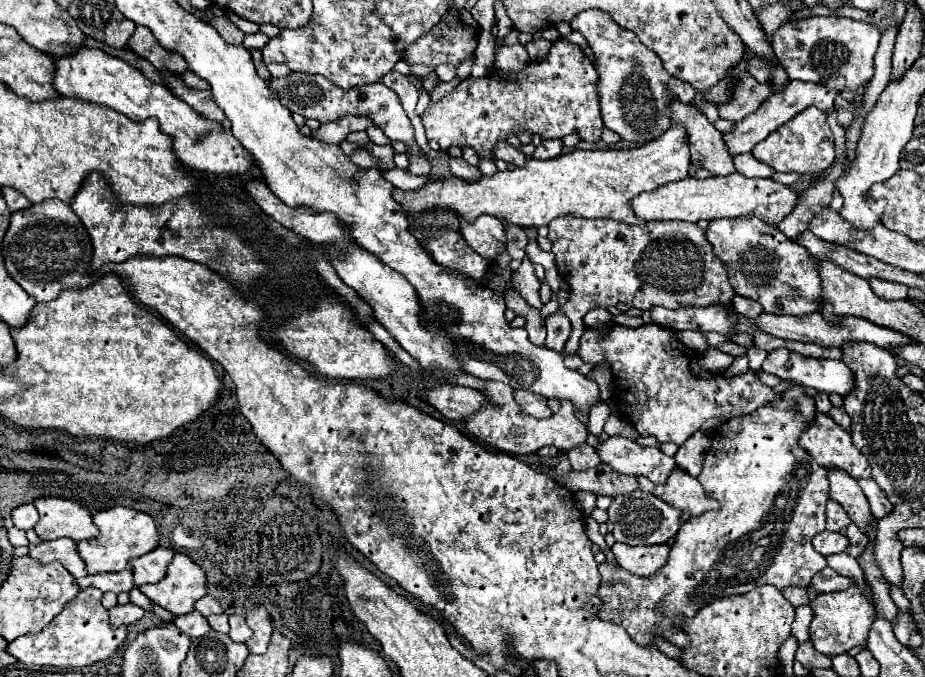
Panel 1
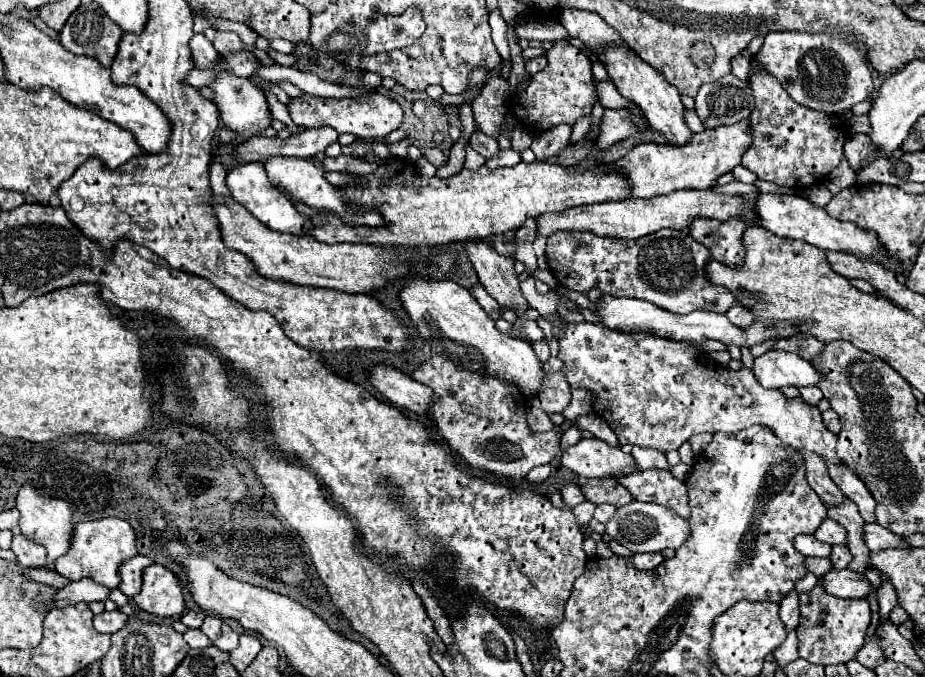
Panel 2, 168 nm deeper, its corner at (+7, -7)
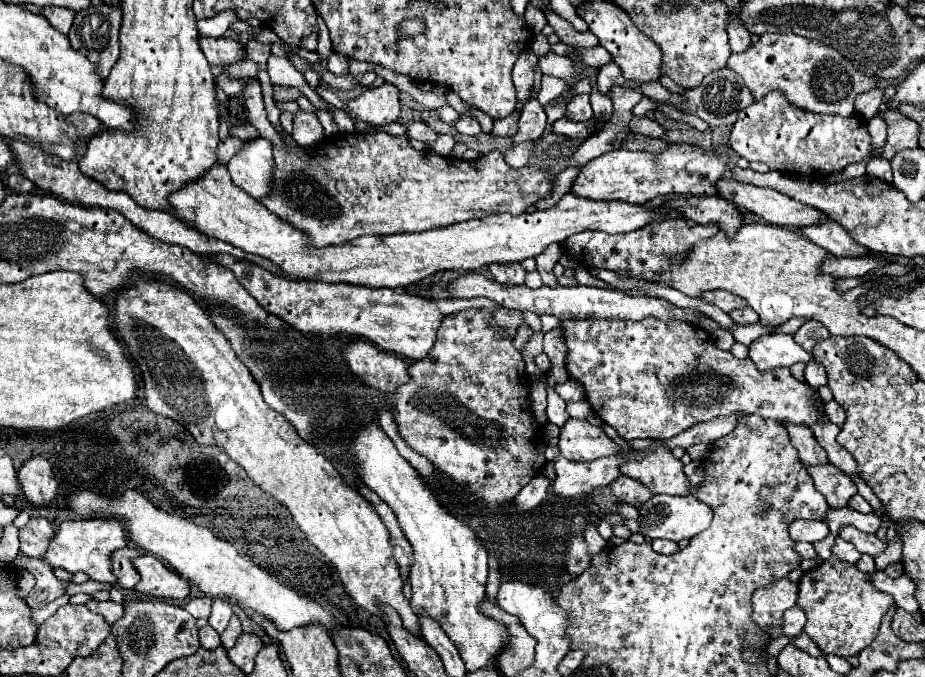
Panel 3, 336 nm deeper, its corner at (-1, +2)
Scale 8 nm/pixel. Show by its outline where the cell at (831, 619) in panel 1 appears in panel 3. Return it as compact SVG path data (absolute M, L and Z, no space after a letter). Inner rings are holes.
M831 556L801 576L797 606L807 616L803 630L817 642L823 654L849 658L857 656L875 640L883 616L893 606L893 596L873 588L871 574L863 574L853 564Z

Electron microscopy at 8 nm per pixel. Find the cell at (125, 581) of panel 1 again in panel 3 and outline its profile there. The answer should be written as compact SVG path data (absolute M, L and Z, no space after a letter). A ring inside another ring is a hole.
M17 556L13 562L17 570L27 570L35 576L37 584L27 596L27 604L33 608L43 608L49 602L53 602L57 596L61 596L67 588L67 582L61 582L55 578L53 570L49 570L49 564L45 564L41 558L29 558L29 556Z

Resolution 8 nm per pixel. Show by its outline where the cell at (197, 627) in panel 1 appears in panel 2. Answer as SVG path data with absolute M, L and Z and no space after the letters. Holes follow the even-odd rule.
M187 629L187 631L183 633L183 637L185 637L185 641L189 643L189 647L203 649L203 647L211 645L209 637L207 637L207 635L203 635L203 631L201 631L201 629Z

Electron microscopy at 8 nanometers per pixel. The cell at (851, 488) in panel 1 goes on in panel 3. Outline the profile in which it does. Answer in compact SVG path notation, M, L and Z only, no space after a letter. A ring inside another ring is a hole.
M783 424L789 438L791 438L791 444L795 446L795 450L799 452L799 458L803 464L825 464L829 462L827 460L827 452L817 444L811 428L805 428L801 424Z

